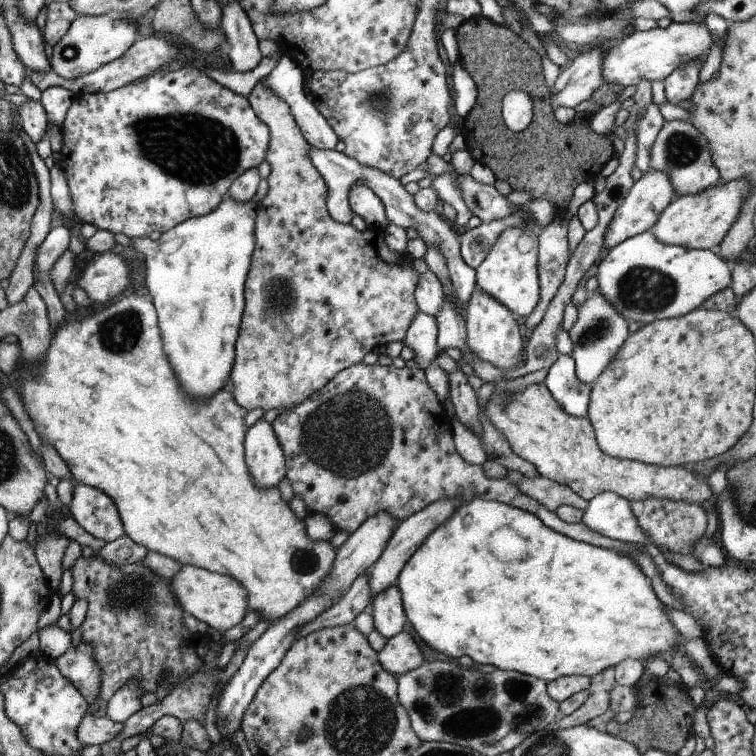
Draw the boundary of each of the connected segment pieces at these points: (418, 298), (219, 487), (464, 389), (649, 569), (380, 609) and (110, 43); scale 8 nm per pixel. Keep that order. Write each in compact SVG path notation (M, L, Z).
M430 269L420 273L415 288L415 301L419 310L437 317L443 307L444 298L443 284L436 273Z
M146 294L131 295L118 302L111 303L108 308L103 308L98 314L92 314L82 322L70 320L68 330L66 326L58 328L52 346L48 350L46 362L42 366L42 376L32 378L28 376L26 368L22 368L22 396L26 400L28 414L36 426L36 432L40 438L50 442L56 452L64 458L68 464L70 472L74 474L72 478L74 483L84 483L91 487L98 487L103 490L117 505L120 511L121 521L124 523L125 534L128 535L136 544L144 545L148 551L156 551L164 556L180 562L180 564L194 564L200 568L206 568L216 574L224 574L230 578L236 578L248 592L247 605L250 610L261 614L260 621L266 621L267 624L276 624L282 616L298 608L308 596L314 594L314 590L322 584L322 578L326 580L332 566L338 548L334 548L326 540L312 540L306 534L306 526L302 518L296 518L296 514L290 510L288 502L282 498L278 486L274 488L258 488L254 486L254 480L248 472L246 458L244 458L244 436L247 433L246 414L248 411L243 409L233 397L233 392L227 387L217 390L216 394L204 402L198 402L190 396L184 396L180 390L180 382L176 378L174 367L169 361L169 356L165 353L163 347L163 334L159 326L159 318L156 306L153 300L150 300Z
M440 353L435 358L435 362L444 372L447 372L449 394L451 395L455 414L462 421L462 424L469 426L483 438L477 393L469 383L466 368L459 367L457 360L452 359L447 353Z
M363 362L352 365L341 370L326 386L303 403L278 415L271 423L283 448L286 475L292 483L293 493L304 498L308 512L317 510L326 514L335 524L337 532L356 532L366 520L375 517L380 511L388 511L400 524L405 518L441 498L462 499L463 504L468 504L480 497L485 501L496 501L531 512L540 517L548 528L563 532L566 537L576 541L632 555L644 575L651 580L652 589L658 599L674 610L684 610L684 597L676 594L666 584L654 558L647 550L635 543L602 536L582 521L568 524L560 520L554 511L535 501L535 498L519 493L508 480L489 477L484 465L466 462L456 450L452 420L447 416L444 404L430 388L426 375L420 368L405 366L399 369L394 365L382 366L378 362L371 365Z
M396 583L375 594L369 612L376 630L386 638L396 636L404 628L406 613L402 610L402 598Z
M82 15L73 22L69 32L52 50L51 68L62 78L78 78L98 70L109 62L124 57L140 39L138 24L126 19L115 19L110 15Z

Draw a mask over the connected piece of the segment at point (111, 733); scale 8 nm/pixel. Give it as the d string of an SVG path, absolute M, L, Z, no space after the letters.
M86 713L77 733L84 744L101 745L116 739L123 732L123 723L111 721L108 715Z

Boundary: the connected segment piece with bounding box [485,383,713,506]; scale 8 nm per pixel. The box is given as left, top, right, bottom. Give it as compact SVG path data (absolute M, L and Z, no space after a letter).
M545 383L530 385L520 394L494 392L485 411L517 455L535 464L540 475L569 486L584 500L589 501L600 493L610 491L629 501L657 498L708 506L713 497L708 477L701 477L684 465L657 467L604 454L590 419L568 414L556 402Z

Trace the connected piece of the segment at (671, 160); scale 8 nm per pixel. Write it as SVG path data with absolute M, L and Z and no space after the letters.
M684 120L664 121L651 151L650 169L665 170L670 176L677 196L699 193L720 182L718 167L714 164L709 142L692 123Z

